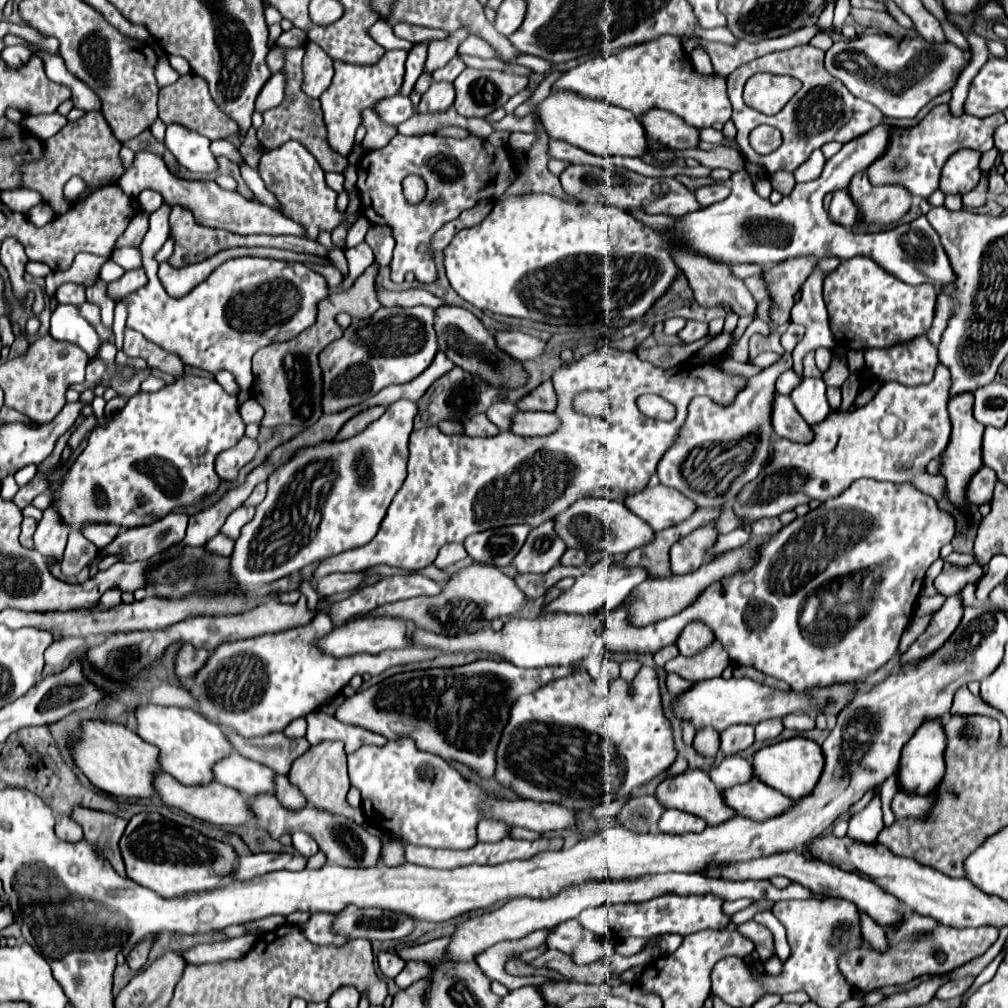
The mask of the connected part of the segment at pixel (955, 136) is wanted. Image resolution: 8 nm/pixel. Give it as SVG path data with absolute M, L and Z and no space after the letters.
M947 104L935 106L917 126L911 126L907 130L893 130L891 144L881 156L881 160L875 160L867 172L873 184L901 184L903 188L909 188L911 194L919 194L923 198L929 198L939 188L939 172L947 158L963 148L971 148L977 152L987 152L993 148L993 128L1005 124L1003 112L997 112L989 118L975 118L969 114L963 116L951 116Z

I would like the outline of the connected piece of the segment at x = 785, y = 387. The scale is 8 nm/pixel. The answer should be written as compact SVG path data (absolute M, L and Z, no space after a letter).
M791 368L791 370L787 370L787 372L783 372L783 374L779 376L779 380L777 380L777 392L789 396L789 394L801 384L801 380L803 380L803 376L795 374L795 370Z

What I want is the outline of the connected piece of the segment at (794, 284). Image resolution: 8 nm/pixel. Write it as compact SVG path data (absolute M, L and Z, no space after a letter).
M787 260L785 264L775 264L773 268L765 270L763 278L773 298L771 320L775 324L791 322L789 312L793 306L793 296L813 272L815 262L817 260Z

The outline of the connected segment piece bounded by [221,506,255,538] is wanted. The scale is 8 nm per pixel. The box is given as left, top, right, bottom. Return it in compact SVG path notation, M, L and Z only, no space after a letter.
M239 506L237 510L233 510L233 512L229 514L229 518L227 518L227 522L223 524L221 532L225 532L229 538L237 538L239 532L241 532L241 528L253 518L253 514L255 514L255 508Z

